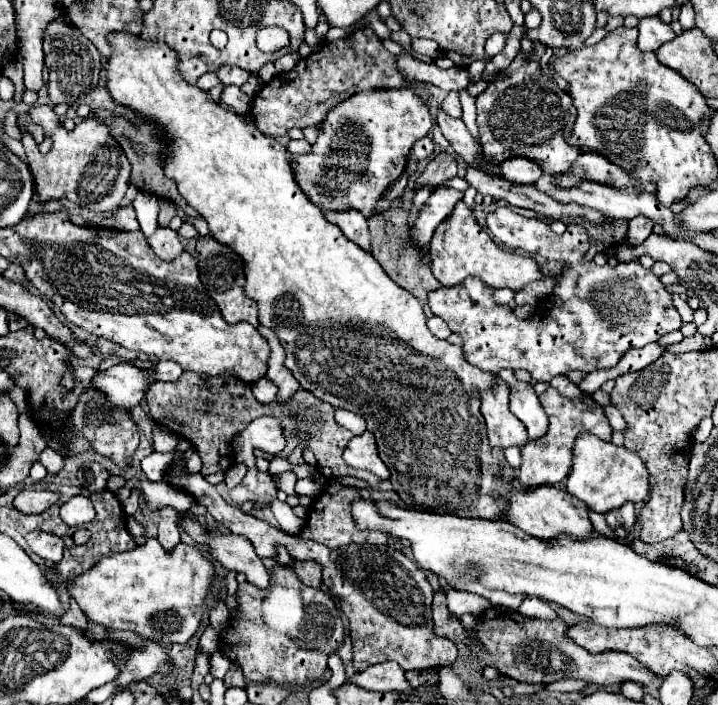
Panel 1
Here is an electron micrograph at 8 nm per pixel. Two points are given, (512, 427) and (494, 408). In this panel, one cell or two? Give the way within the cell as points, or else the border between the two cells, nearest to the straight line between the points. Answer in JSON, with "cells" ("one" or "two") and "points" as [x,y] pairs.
{"cells":"one","points":[[502,416]]}

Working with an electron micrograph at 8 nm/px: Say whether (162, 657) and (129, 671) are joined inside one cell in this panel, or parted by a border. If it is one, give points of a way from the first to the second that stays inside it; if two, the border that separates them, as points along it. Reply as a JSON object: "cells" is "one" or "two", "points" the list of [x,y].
{"cells":"one","points":[[143,661]]}

